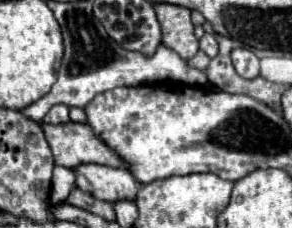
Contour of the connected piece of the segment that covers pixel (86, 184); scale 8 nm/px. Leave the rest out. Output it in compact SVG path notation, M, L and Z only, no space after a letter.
M83 164L75 170L77 180L75 184L81 190L95 194L99 200L105 202L119 202L119 200L135 200L137 192L143 188L139 180L129 170L109 168L99 164Z

